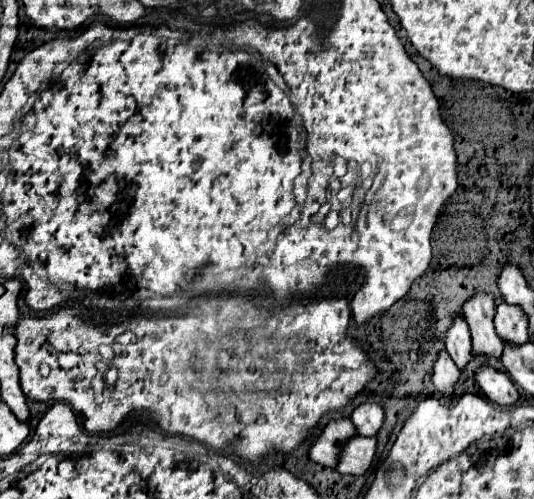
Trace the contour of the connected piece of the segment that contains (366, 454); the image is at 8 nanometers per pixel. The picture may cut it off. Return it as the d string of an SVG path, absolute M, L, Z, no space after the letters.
M351 436L341 444L335 470L341 474L357 474L357 476L365 474L373 462L375 444L377 444L377 438Z

